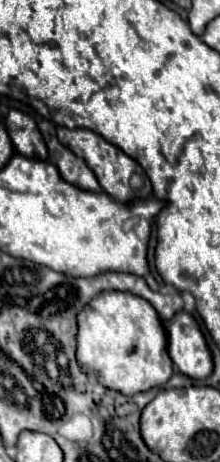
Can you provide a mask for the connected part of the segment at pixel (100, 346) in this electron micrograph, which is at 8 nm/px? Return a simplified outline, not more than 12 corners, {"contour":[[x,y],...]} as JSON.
{"contour":[[104,291],[78,313],[76,359],[124,395],[174,373],[156,309]]}

